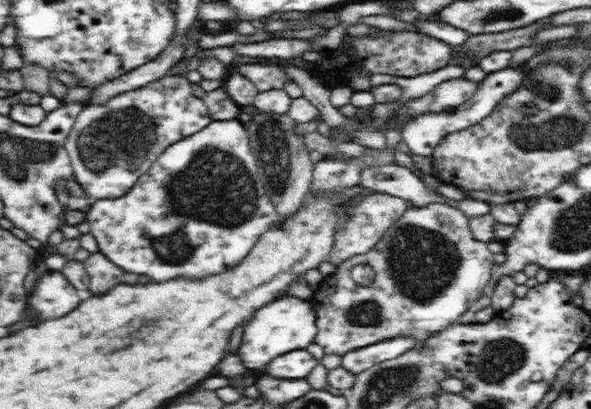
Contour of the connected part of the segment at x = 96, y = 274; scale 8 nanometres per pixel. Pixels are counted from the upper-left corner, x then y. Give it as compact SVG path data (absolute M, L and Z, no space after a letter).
M101 253L91 255L91 257L85 259L82 264L85 265L84 268L87 269L89 281L91 281L91 283L89 283L89 289L91 289L91 291L87 291L87 295L89 295L89 293L93 293L93 295L103 295L105 291L109 291L111 287L115 287L115 285L119 285L119 283L135 285L139 277L139 274L123 271L123 269L119 269L117 265L111 265L111 261L109 261L105 255L101 255Z

